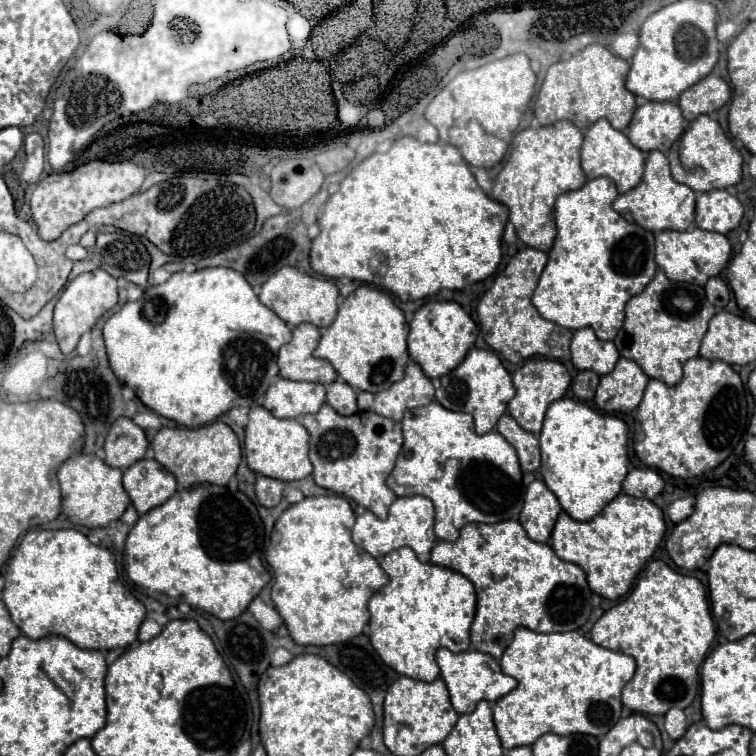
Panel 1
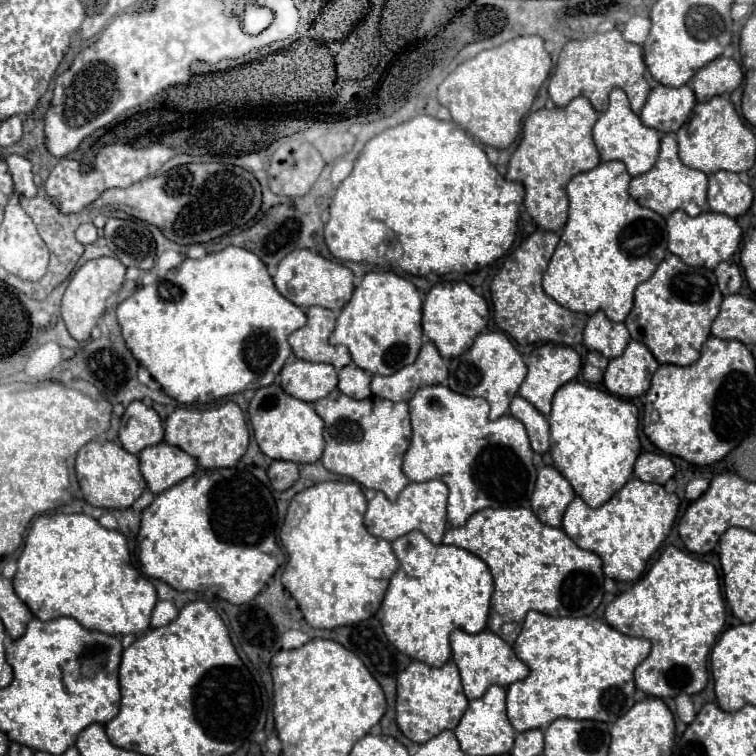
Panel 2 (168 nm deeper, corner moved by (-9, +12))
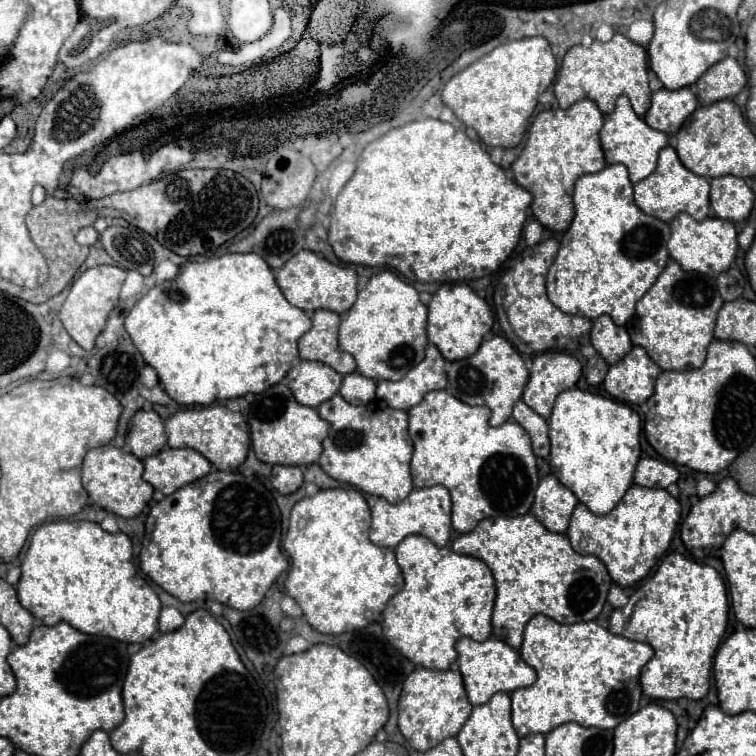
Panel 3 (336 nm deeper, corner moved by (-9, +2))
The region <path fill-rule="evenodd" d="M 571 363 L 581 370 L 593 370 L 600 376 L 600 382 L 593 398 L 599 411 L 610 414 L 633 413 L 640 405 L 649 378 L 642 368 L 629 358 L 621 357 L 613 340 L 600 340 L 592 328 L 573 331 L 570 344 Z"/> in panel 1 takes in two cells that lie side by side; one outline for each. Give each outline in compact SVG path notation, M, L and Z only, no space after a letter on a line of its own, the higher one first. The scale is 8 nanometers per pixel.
M592 328L573 331L571 363L581 370L593 370L600 377L612 372L621 354L613 340L600 340Z
M621 357L612 372L600 377L593 404L604 413L634 414L649 380L651 378L634 360Z

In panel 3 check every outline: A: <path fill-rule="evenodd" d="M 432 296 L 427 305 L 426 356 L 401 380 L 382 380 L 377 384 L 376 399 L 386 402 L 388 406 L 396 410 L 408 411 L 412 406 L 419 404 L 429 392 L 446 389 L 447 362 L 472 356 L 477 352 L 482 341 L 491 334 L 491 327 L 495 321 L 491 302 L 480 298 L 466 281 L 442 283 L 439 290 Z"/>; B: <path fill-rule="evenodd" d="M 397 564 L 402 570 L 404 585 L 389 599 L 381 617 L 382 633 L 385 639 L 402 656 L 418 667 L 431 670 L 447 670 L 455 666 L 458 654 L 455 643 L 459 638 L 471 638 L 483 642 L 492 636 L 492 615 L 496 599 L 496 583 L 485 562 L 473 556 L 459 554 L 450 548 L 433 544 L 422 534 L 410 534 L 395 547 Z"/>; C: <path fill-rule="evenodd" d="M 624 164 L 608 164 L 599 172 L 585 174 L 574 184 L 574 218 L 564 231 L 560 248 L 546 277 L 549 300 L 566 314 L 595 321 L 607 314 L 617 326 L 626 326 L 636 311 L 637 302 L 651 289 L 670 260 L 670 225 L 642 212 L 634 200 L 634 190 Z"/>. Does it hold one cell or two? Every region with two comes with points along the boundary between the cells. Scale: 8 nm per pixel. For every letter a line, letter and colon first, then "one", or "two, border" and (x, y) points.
A: two, border (428, 343), (431, 342), (447, 361)
B: one
C: one

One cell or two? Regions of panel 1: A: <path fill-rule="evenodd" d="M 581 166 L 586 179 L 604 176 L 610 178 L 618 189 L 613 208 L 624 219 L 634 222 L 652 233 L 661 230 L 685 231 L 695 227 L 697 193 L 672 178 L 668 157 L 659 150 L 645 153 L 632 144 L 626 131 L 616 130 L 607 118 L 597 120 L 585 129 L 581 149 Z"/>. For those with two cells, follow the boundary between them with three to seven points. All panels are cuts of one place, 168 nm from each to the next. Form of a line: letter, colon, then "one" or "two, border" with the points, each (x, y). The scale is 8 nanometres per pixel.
A: two, border (646, 154), (644, 156), (641, 180), (630, 189), (619, 194)

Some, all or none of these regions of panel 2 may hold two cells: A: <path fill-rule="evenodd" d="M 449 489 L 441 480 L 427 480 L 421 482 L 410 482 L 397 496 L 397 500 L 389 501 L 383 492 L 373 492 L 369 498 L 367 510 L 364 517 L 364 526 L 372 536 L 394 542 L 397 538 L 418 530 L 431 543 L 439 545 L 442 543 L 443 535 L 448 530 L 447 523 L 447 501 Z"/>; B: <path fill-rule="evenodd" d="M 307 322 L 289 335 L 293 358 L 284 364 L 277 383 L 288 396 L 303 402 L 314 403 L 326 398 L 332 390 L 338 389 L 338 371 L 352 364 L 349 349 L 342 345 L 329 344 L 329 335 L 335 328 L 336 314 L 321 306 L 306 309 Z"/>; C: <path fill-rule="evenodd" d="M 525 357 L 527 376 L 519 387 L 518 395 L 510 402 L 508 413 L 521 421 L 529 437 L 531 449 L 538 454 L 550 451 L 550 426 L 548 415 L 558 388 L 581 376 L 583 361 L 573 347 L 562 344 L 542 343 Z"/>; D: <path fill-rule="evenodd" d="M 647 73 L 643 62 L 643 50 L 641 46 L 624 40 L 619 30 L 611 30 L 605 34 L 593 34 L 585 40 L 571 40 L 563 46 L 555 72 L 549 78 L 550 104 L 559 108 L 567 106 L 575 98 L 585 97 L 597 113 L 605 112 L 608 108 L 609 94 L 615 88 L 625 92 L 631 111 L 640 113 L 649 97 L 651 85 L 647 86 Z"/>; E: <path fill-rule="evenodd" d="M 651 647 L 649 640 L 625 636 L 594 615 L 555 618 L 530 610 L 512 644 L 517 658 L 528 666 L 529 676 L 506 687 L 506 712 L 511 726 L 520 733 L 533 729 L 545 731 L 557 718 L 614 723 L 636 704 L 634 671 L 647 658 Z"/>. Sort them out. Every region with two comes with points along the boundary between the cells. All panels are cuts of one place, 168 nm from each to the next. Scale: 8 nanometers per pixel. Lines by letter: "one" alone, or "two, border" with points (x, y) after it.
A: one
B: two, border (293, 358), (330, 363), (338, 370)
C: two, border (518, 395), (529, 401), (546, 417)
D: one
E: one

